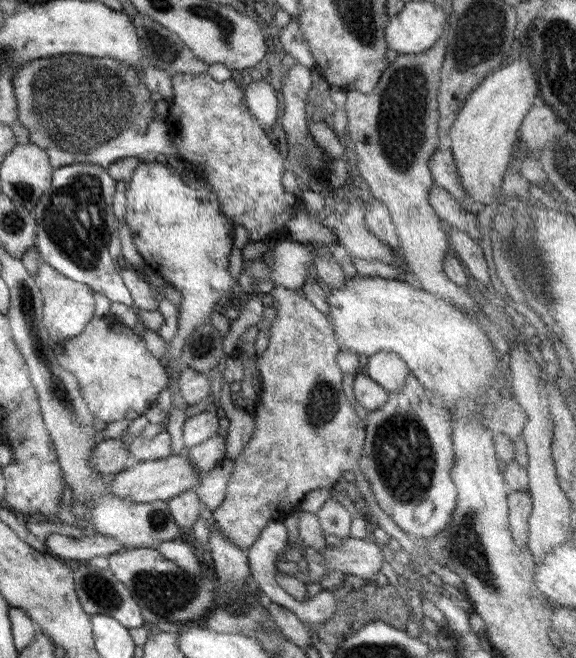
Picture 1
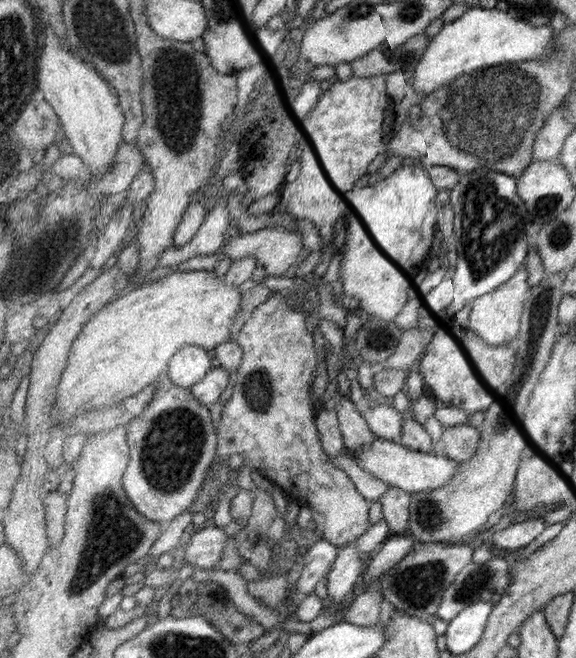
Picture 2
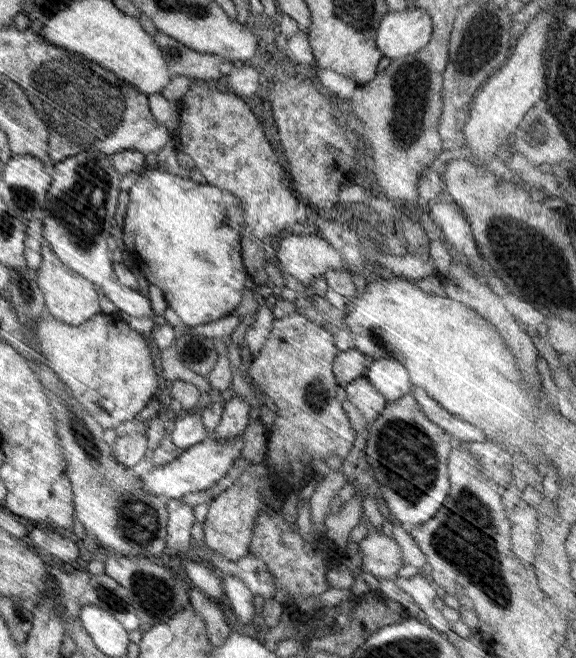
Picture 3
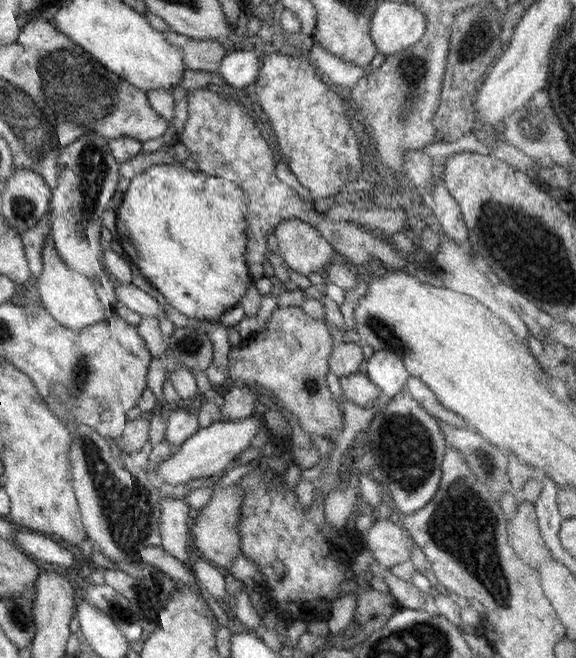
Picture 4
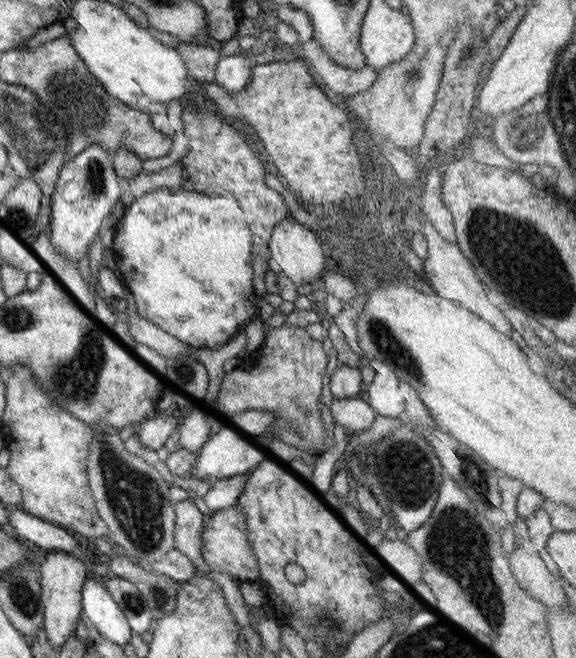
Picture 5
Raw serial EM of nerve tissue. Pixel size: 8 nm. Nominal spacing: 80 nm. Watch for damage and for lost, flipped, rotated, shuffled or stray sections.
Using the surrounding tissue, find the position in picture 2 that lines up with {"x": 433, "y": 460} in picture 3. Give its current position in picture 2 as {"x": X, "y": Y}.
{"x": 144, "y": 451}

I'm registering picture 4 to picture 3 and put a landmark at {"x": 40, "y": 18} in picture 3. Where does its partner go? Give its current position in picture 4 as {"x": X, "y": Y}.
{"x": 38, "y": 9}

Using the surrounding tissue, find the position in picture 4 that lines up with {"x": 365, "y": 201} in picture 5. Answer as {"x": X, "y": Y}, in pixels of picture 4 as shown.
{"x": 370, "y": 194}

